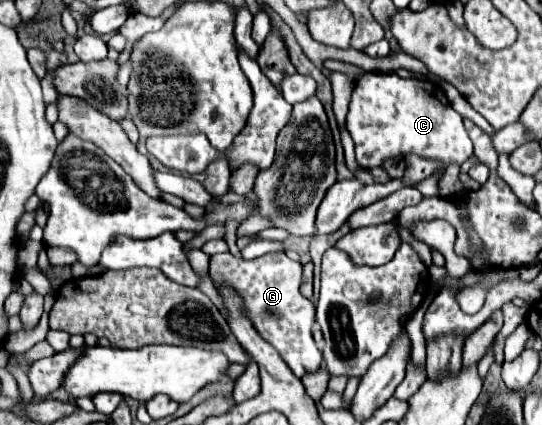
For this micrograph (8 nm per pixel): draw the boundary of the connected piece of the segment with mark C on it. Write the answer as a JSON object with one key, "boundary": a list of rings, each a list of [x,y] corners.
{"boundary":[[[395,72],[365,73],[355,81],[347,129],[355,141],[361,167],[381,167],[387,159],[403,159],[409,153],[437,161],[439,169],[415,185],[425,197],[437,195],[437,181],[451,163],[461,165],[473,155],[463,117],[449,105],[443,89],[427,81],[401,79]]]}

